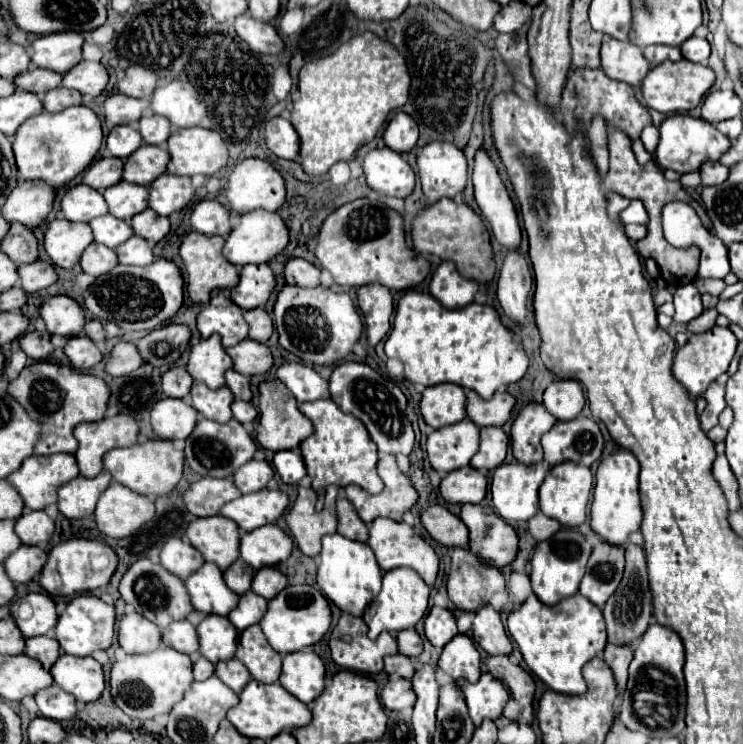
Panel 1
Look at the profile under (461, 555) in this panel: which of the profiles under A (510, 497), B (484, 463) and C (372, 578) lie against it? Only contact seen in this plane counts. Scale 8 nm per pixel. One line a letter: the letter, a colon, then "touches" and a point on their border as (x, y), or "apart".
A: apart
B: apart
C: apart

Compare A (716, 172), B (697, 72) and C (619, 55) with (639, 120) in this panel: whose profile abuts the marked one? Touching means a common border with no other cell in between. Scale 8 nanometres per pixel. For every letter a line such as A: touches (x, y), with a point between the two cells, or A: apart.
A: apart
B: touches (643, 102)
C: touches (616, 79)

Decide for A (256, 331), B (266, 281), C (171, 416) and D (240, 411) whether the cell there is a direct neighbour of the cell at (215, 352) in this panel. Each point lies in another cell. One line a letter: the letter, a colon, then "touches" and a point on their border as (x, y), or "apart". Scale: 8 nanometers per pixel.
A: apart
B: apart
C: apart
D: apart

